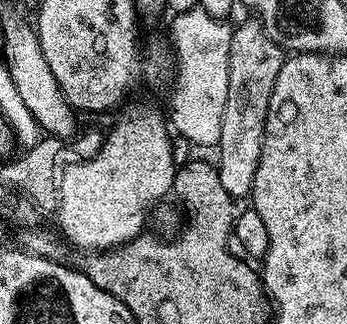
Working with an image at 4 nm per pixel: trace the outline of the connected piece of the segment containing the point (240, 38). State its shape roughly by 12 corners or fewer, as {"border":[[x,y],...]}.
{"border":[[250,18],[231,33],[217,167],[250,197],[284,49]]}

